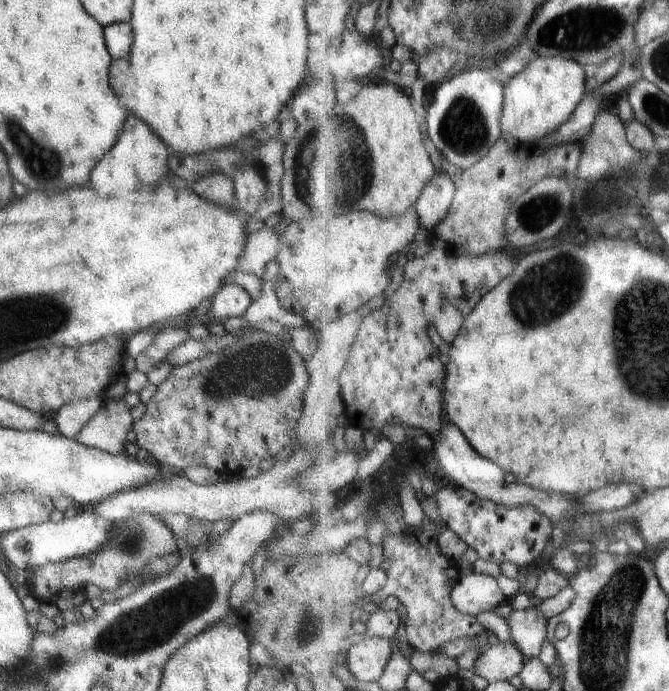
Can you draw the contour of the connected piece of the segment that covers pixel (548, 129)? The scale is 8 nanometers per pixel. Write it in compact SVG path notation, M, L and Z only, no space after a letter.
M563 56L540 57L505 86L505 108L502 130L506 138L535 145L556 134L572 116L589 94L586 67L577 60Z

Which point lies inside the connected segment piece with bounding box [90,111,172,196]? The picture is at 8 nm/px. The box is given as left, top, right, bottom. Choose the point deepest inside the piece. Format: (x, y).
(138, 156)

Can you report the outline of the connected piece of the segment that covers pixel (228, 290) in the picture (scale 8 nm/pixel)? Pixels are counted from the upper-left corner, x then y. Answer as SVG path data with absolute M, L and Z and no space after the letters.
M236 283L225 285L211 299L207 316L215 322L240 318L252 303L250 294L242 286Z

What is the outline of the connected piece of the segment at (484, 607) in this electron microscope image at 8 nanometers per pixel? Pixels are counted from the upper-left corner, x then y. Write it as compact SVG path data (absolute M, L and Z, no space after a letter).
M471 573L461 577L454 588L454 604L474 617L482 612L496 610L509 602L510 598L504 595L498 580L494 575Z

